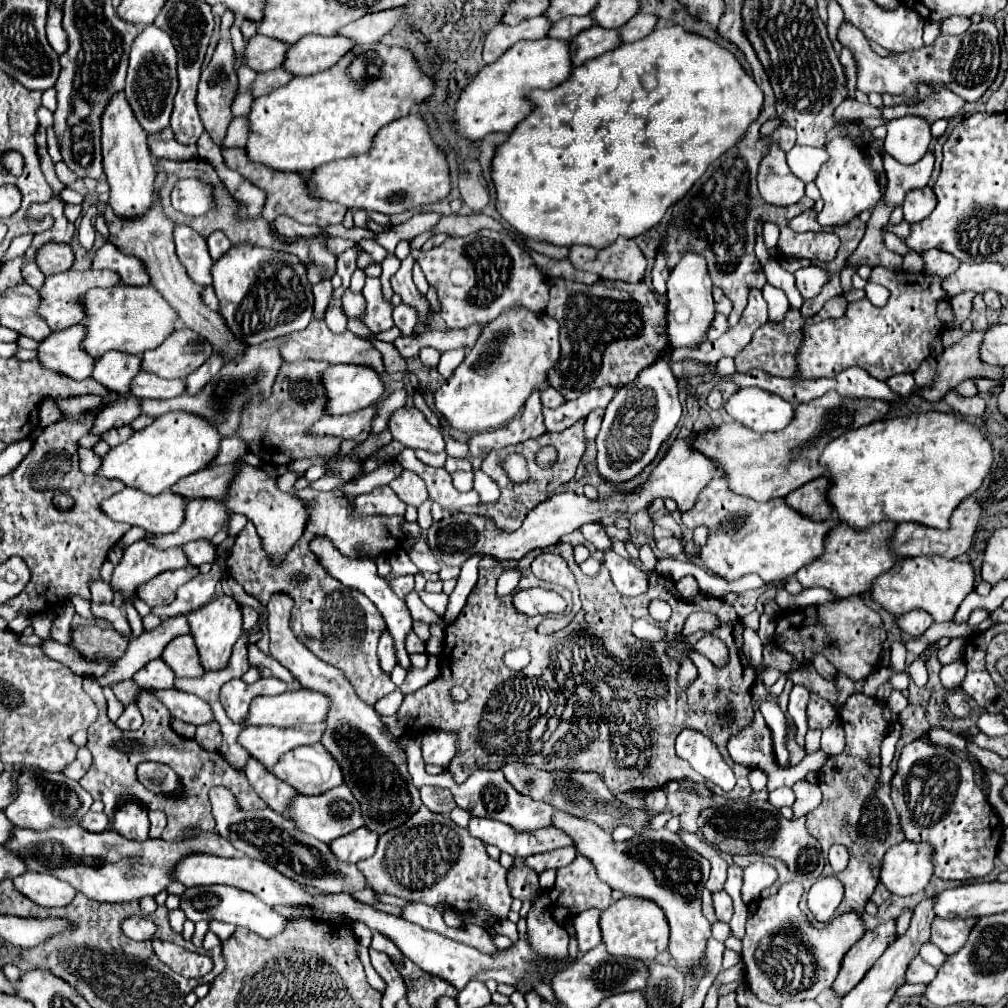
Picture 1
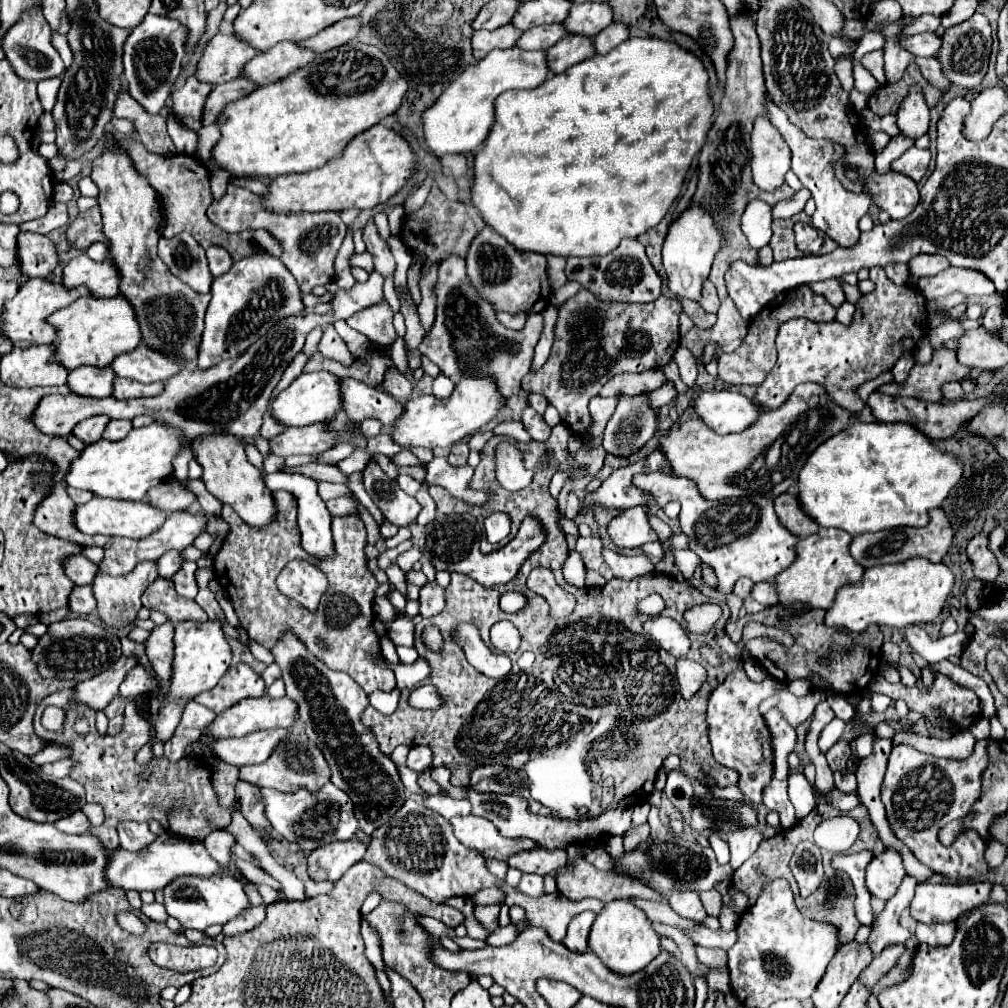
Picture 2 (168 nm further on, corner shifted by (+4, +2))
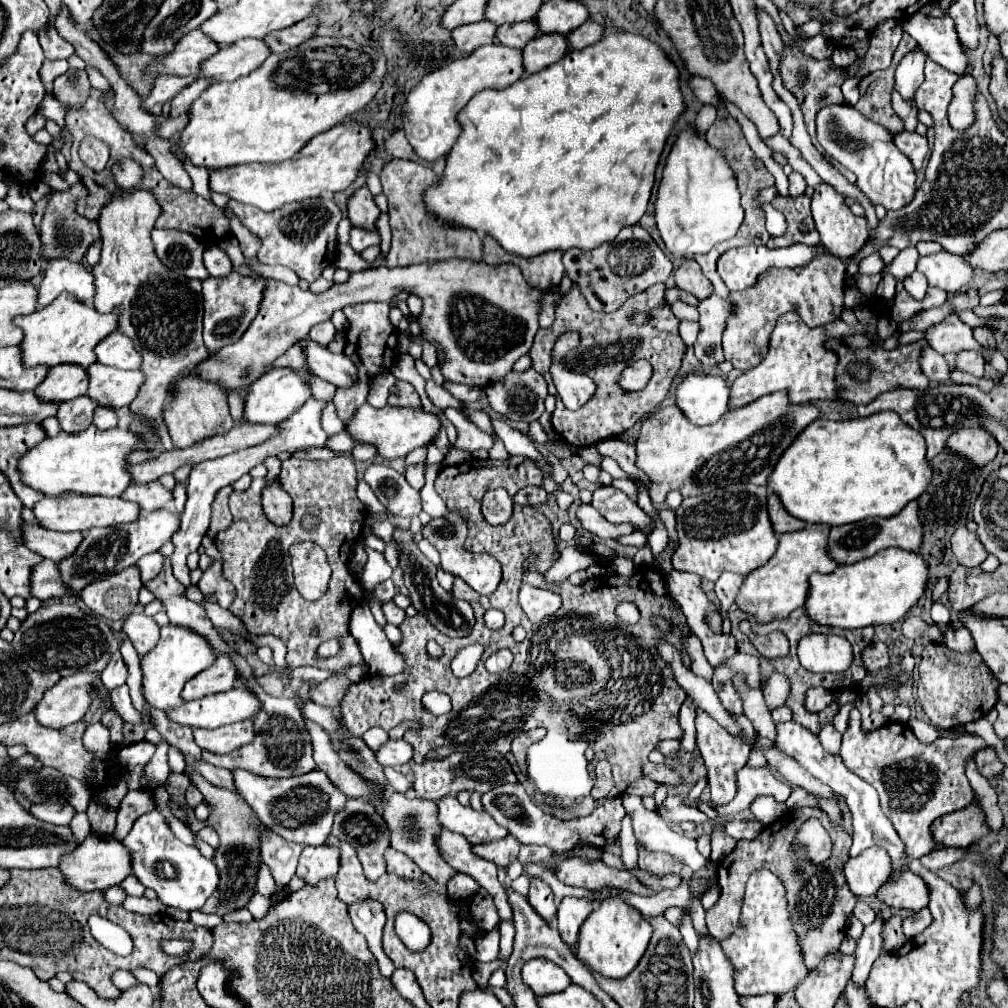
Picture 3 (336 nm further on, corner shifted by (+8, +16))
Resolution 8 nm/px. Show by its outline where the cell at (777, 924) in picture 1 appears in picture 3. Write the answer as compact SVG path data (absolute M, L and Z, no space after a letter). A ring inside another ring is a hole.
M761 868L749 876L739 926L727 940L721 940L721 948L735 968L735 990L739 996L755 996L767 992L785 994L803 982L809 974L807 966L803 966L799 936L791 928L787 892L783 882L771 870Z

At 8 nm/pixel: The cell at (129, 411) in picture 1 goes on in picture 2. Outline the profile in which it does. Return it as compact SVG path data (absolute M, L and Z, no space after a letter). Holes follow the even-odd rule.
M91 416L79 424L75 424L73 428L73 436L77 436L81 442L85 444L93 444L101 438L105 426L107 426L109 418L103 418L103 416Z

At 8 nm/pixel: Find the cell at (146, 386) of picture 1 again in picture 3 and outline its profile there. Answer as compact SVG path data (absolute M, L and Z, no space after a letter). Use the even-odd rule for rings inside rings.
M91 364L87 368L89 372L89 390L87 390L87 396L97 400L99 404L103 406L113 406L113 408L119 408L119 406L127 406L139 392L139 384L143 384L143 374L139 370L119 370L119 368L107 368L105 364Z

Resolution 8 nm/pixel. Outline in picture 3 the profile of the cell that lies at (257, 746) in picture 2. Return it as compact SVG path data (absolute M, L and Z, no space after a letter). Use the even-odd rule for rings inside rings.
M241 720L235 724L213 728L213 730L195 728L193 736L199 748L205 748L213 754L227 754L255 740L255 730L253 730L251 720Z

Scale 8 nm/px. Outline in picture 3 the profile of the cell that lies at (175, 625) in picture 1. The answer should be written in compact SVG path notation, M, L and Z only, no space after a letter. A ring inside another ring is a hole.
M75 672L49 688L37 704L37 720L47 728L65 728L79 722L93 700L91 684L99 680L93 672Z

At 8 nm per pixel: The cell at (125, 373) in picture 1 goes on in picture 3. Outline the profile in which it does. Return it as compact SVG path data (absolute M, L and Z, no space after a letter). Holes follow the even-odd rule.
M59 364L49 370L47 378L35 388L35 394L45 402L65 402L87 392L87 368L79 368L79 364Z

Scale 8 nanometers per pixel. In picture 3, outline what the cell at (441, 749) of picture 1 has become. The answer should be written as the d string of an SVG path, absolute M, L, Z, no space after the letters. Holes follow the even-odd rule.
M389 740L381 750L377 752L377 760L383 766L403 766L413 760L413 746L405 740Z

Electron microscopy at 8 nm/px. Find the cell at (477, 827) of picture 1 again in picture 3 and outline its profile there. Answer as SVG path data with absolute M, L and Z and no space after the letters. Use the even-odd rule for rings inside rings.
M453 796L439 800L439 822L451 830L463 834L471 844L483 844L505 838L507 828L499 826L487 812L477 812L469 806L463 806Z

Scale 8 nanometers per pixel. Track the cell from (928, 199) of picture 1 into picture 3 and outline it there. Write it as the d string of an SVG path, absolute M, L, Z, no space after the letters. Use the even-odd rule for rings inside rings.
M841 104L841 106L827 106L827 108L819 110L819 114L817 114L817 140L819 140L819 144L823 146L823 150L833 160L837 160L839 164L843 164L847 170L855 172L859 190L873 204L881 204L885 210L897 210L897 208L903 208L905 204L909 204L913 200L913 196L915 196L915 170L913 170L911 160L907 160L907 156L901 154L895 148L893 136L883 126L877 126L871 120L867 120L853 106Z

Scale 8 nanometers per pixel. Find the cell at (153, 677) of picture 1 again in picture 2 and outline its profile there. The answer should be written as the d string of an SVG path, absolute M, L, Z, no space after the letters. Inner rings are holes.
M135 666L133 670L127 672L125 680L119 686L119 694L123 698L135 698L145 694L153 684L157 682L157 678L153 678L149 672L145 672L141 666Z

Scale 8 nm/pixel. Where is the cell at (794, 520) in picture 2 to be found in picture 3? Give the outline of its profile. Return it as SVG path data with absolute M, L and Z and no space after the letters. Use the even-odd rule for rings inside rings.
M775 492L769 494L769 518L771 518L771 524L773 524L773 530L777 534L781 532L793 532L793 530L801 530L805 524L803 520L795 520L795 516L791 516L783 504L779 504L779 496L775 496Z

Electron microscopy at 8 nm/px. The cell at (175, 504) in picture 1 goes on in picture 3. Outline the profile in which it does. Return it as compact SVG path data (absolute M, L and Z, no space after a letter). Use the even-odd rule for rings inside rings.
M61 496L59 500L43 498L33 508L35 518L43 528L57 530L57 532L83 532L93 526L115 526L125 522L135 522L141 514L139 504L121 500L121 498L105 498L105 496Z

